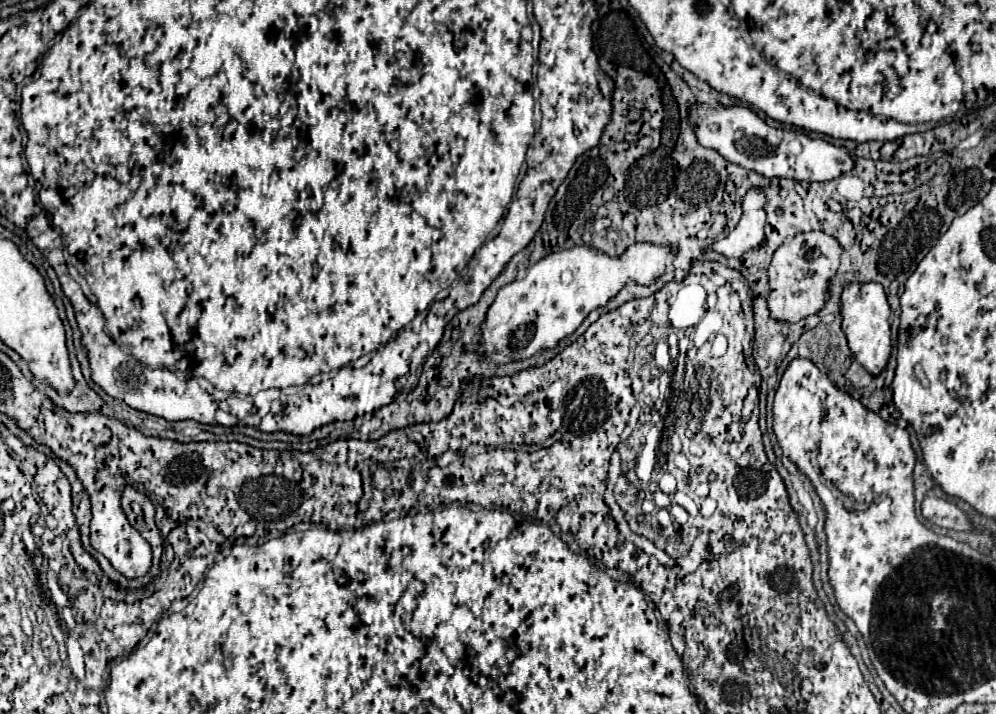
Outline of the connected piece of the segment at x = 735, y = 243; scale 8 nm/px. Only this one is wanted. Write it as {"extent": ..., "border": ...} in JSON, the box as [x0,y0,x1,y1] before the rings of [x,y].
{"extent":[714,187,768,257],"border":[[[750,187],[742,199],[742,217],[736,229],[722,241],[714,243],[714,251],[726,257],[740,257],[744,251],[758,247],[764,241],[764,223],[766,223],[766,203],[768,197],[764,189]]]}

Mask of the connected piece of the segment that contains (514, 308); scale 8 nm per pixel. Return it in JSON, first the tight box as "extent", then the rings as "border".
{"extent":[478,243,674,359],"border":[[[634,243],[618,257],[610,257],[590,245],[574,245],[550,253],[532,265],[522,279],[514,279],[498,291],[496,301],[486,313],[478,351],[504,351],[510,359],[526,359],[540,349],[550,349],[560,339],[572,335],[592,309],[604,307],[630,281],[644,287],[652,285],[666,273],[666,261],[674,253],[672,245],[656,243]]]}

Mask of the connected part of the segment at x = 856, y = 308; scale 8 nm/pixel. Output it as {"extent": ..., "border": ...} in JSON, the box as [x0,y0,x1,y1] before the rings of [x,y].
{"extent":[842,283,892,375],"border":[[[850,283],[842,289],[842,331],[846,333],[848,345],[862,367],[866,367],[872,375],[878,375],[890,357],[892,341],[890,341],[890,305],[886,301],[886,291],[880,283]]]}

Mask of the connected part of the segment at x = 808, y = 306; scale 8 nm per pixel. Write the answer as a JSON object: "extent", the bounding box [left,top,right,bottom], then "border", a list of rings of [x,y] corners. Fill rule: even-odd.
{"extent":[768,231,842,323],"border":[[[810,231],[796,235],[790,243],[780,245],[778,251],[772,257],[772,263],[768,267],[768,279],[770,279],[770,293],[768,293],[768,307],[770,315],[780,321],[796,323],[808,315],[818,313],[824,307],[828,281],[836,275],[842,247],[840,243],[822,233],[822,231]],[[808,251],[812,251],[812,257],[808,259]]]}

